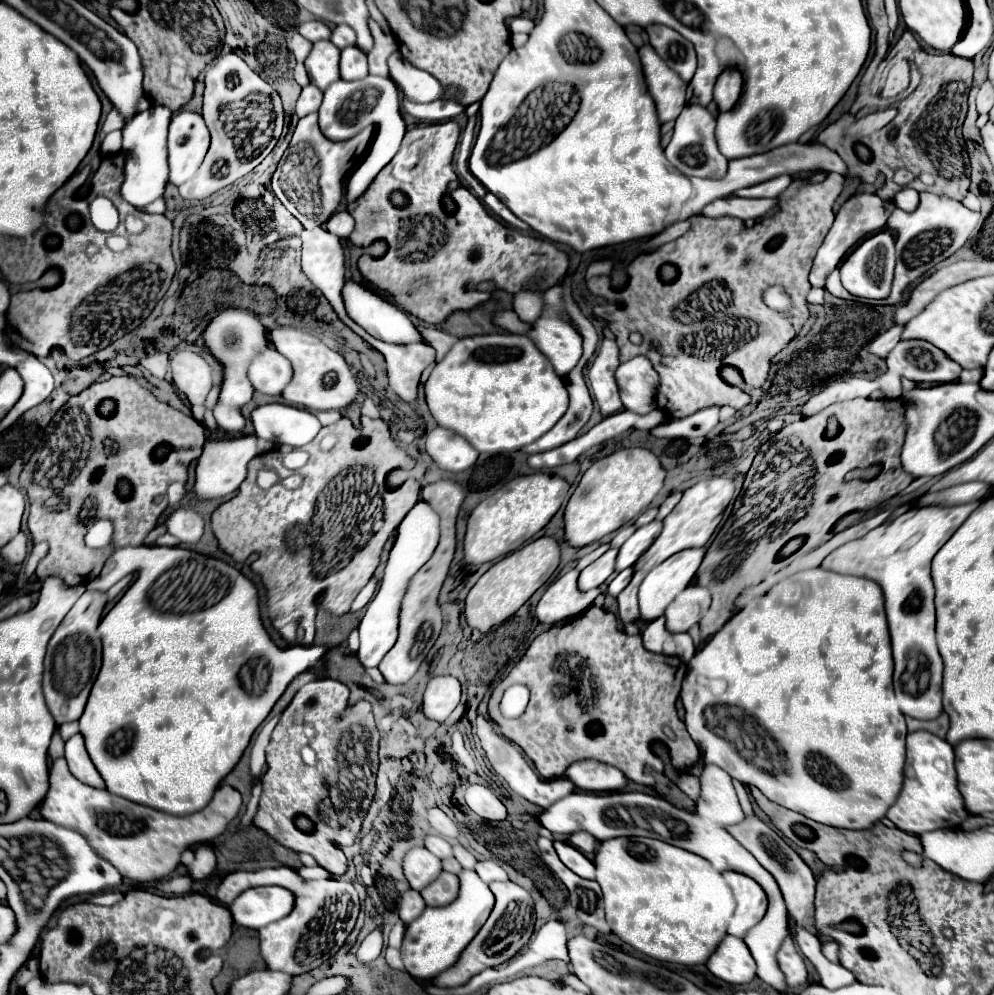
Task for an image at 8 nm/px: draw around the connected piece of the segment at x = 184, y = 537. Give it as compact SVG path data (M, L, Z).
M190 508L176 510L168 520L168 532L182 544L196 544L204 534L204 520Z

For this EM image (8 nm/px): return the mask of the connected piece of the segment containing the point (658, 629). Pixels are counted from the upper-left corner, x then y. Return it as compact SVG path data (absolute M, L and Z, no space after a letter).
M662 616L652 620L644 628L642 640L644 640L646 650L666 654L666 656L678 656L684 662L688 662L696 652L696 648L692 644L692 638L688 634L672 634L672 632L668 632L666 626L664 626Z

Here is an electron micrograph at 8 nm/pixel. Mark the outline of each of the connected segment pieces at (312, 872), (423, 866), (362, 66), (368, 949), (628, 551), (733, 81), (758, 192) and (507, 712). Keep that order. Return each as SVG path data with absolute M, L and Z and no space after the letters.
M300 866L296 872L298 872L300 876L304 876L304 878L312 878L312 880L316 880L316 878L330 878L330 874L328 874L324 868L320 868L320 866L314 866L314 868Z
M412 848L406 856L404 856L404 876L410 882L410 886L414 890L422 890L426 888L432 880L436 880L436 876L442 872L440 866L440 858L436 858L432 852L428 852L426 848Z
M356 46L344 48L342 58L340 58L340 78L342 80L360 80L364 76L368 76L366 54Z
M378 926L374 932L370 932L364 938L364 942L360 944L356 956L358 956L360 962L368 964L368 962L376 960L380 956L380 952L382 952L382 926Z
M652 520L646 526L640 526L618 550L616 556L616 572L622 572L624 568L630 568L642 552L646 552L646 548L652 544L652 540L656 540L656 536L660 534L660 524L662 520Z
M726 68L718 76L718 80L714 84L714 102L718 104L720 112L726 112L736 104L740 92L742 92L742 82L744 82L742 74L736 68Z
M785 174L766 180L762 184L756 184L756 186L736 190L734 196L740 196L740 198L774 198L774 196L780 196L780 193L787 189L792 181L792 177Z
M522 684L510 686L500 702L500 710L506 717L516 717L526 710L528 704L528 688Z

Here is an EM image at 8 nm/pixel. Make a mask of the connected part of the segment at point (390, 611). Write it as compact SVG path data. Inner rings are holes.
M422 500L400 522L400 526L396 530L396 540L394 540L392 550L388 554L388 562L384 568L384 578L382 578L380 590L374 596L374 600L368 604L366 614L362 616L362 622L358 626L360 648L358 648L356 656L362 662L362 666L378 666L380 660L384 658L384 654L388 652L388 648L392 648L392 644L396 642L400 596L404 594L404 588L408 584L408 576L412 576L412 572L416 572L420 568L420 564L424 564L424 560L428 560L428 556L432 556L432 548L436 548L438 538L440 538L438 522L440 522L438 514Z

